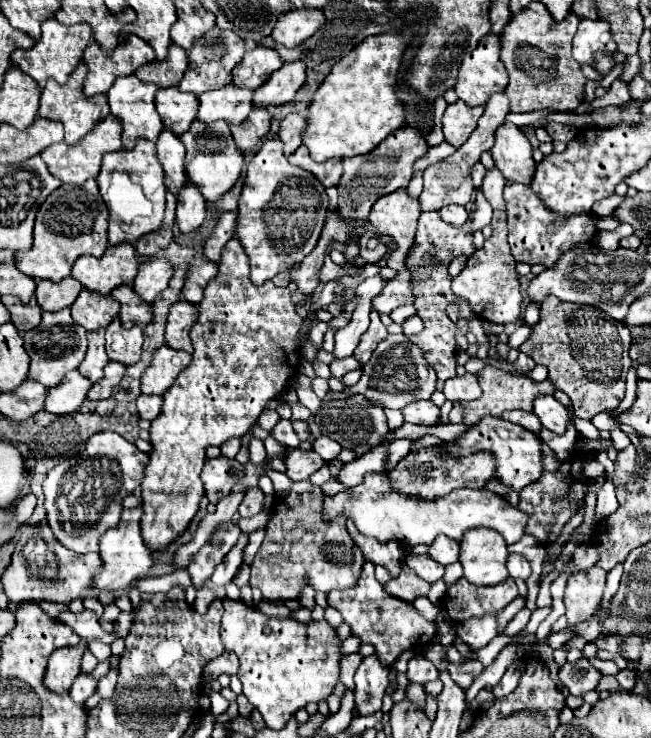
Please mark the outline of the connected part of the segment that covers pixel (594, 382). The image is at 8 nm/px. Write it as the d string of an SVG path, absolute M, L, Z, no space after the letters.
M609 316L565 320L567 330L543 330L543 326L535 330L533 326L531 336L519 350L549 370L549 380L571 398L579 418L591 420L597 412L615 410L625 396L625 376L631 366L631 332L625 322L619 322L619 330L615 326Z

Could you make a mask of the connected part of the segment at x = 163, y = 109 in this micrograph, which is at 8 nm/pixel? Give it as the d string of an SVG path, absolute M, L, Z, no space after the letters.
M161 88L155 94L155 108L163 120L163 126L175 136L189 130L189 124L197 116L197 96L181 92L179 88Z

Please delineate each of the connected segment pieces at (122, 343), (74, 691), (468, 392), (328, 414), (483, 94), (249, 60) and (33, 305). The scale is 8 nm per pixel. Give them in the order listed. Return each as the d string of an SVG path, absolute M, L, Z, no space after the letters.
M115 318L107 326L105 338L107 338L107 356L113 362L121 362L125 366L139 362L141 346L143 346L143 340L145 340L145 334L139 326L125 330L125 328L121 328L119 318Z
M79 674L79 676L75 678L75 682L73 682L73 686L71 686L69 696L73 698L73 702L83 704L83 702L95 692L95 686L97 686L97 682L95 682L93 678L89 678L89 676L85 676L85 674Z
M465 374L465 376L455 376L445 382L443 394L451 402L469 402L481 396L481 388L477 384L475 374Z
M361 394L331 400L331 402L323 402L319 412L315 414L315 424L319 426L323 436L329 436L329 438L337 440L343 448L353 448L357 452L357 456L361 456L365 452L373 450L375 446L379 446L383 442L383 436L389 430L383 408L377 408L375 404L369 404L369 400L365 400L365 396L361 396Z
M497 34L483 36L473 52L463 56L455 92L459 100L469 106L479 106L489 100L493 92L501 92L507 86L507 70L499 58L501 44Z
M255 46L253 50L249 50L245 54L241 64L237 64L237 68L233 68L233 84L237 88L257 90L281 66L283 66L283 62L275 50Z
M3 296L3 304L11 312L11 322L19 332L27 332L29 328L37 328L41 322L41 308L35 298L31 298L27 304L17 300L15 296Z

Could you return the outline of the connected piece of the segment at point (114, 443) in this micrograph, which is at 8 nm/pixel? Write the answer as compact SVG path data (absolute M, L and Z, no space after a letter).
M99 432L91 436L87 440L85 454L115 460L121 466L121 476L123 476L121 488L125 488L129 494L133 494L133 490L141 484L145 464L149 462L149 456L145 452L141 452L135 444L127 442L117 432Z

